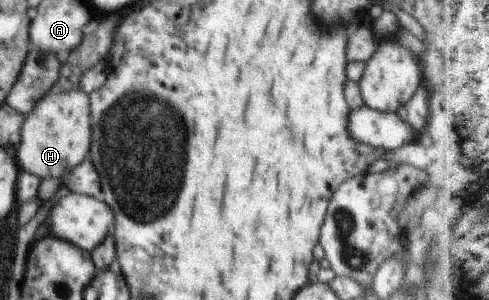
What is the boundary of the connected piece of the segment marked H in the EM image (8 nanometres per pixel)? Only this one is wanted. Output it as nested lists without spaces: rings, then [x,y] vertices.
[[[80,89],[48,92],[22,123],[21,140],[16,151],[19,168],[40,179],[63,179],[70,170],[88,158],[92,143],[89,94]]]

